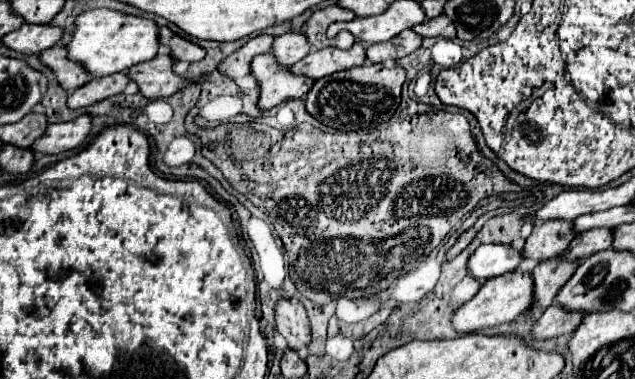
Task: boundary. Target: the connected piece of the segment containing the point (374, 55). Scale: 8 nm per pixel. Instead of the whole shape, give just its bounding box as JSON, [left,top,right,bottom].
[366,40,400,64]

